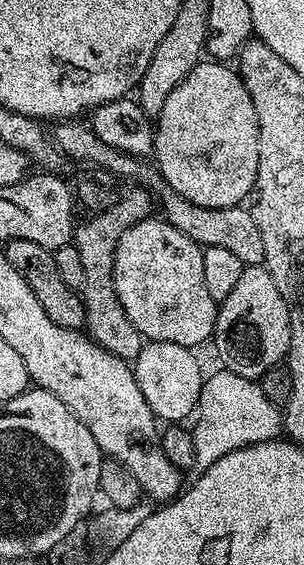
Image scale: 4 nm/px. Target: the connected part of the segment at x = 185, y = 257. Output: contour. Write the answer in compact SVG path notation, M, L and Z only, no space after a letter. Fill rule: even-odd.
M149 216L138 224L126 228L126 232L122 232L118 240L112 268L112 279L118 292L118 300L141 339L199 348L198 346L207 338L209 341L213 337L218 309L218 303L206 289L206 279L202 272L204 251L198 243L190 240L190 236L178 232L178 228L155 217Z

